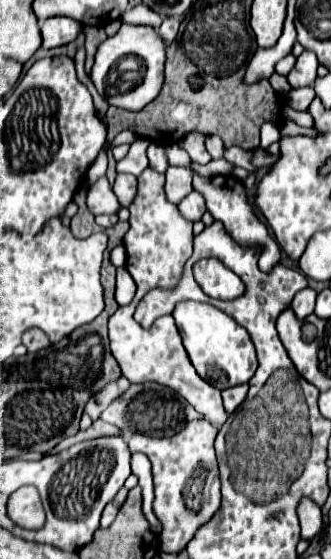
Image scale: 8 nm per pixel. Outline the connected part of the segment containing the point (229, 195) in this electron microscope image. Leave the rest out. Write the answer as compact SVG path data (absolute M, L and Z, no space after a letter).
M194 174L194 190L200 192L204 198L206 198L206 206L208 206L208 212L214 216L214 220L220 220L226 228L226 232L236 238L240 244L244 246L252 246L252 244L260 244L264 250L266 250L266 256L260 256L260 270L264 274L272 274L274 268L280 264L282 260L282 250L280 246L276 244L276 240L270 236L266 224L258 218L256 214L256 206L254 202L248 198L246 194L246 188L242 186L240 180L236 180L234 176L210 176L210 178L204 178L200 174Z

